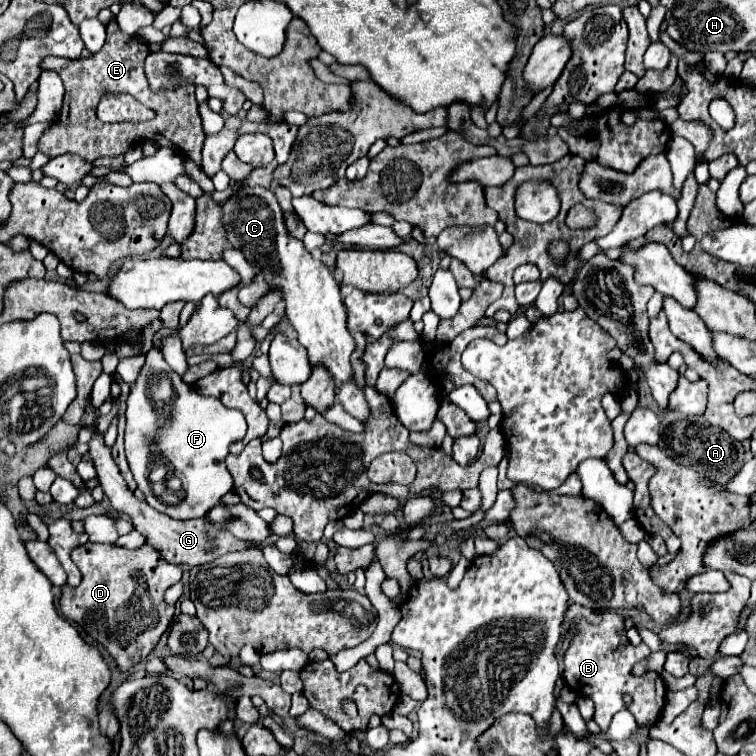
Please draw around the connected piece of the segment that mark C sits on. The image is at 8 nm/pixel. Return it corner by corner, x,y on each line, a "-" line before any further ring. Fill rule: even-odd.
248,196
248,198
230,198
224,206
224,224
228,230
228,242
230,246
242,250
242,254
250,260
252,266
256,266
268,284
278,286
284,294
284,302
286,302
286,318
288,322
294,326
294,330
298,332
298,342
308,350
310,362
312,366
324,366
334,382
336,388
340,388
344,382
352,382
354,380
354,370
350,364
350,356
356,350
356,342
354,336
348,332
346,328
346,306
340,298
340,284
334,280
334,276
330,274
328,266
324,266
320,260
316,260
298,238
292,238
284,226
284,218
280,212
278,202
274,200
274,204
270,206
270,202
264,202
256,196

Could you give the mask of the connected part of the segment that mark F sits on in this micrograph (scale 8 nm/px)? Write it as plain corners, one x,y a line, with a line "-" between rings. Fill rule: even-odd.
150,350
146,356
146,364
134,382
130,396
126,400
128,408
125,411
124,448
130,470
142,490
146,502
158,510
168,514
176,520
190,520
190,518
204,518
220,498
232,490
234,480
224,466
224,458
228,456
228,446
232,440
238,440
246,434
244,414
240,410
226,408
218,398
206,398
198,394
192,386
184,384
182,378
164,362
160,350
-
168,380
174,390
174,404
170,410
170,424
166,418
158,416
156,412
156,398
152,396
152,388
158,388
160,382
-
162,456
170,462
174,476
182,482
182,496
184,498
168,498
168,492
152,492
150,480
150,464

